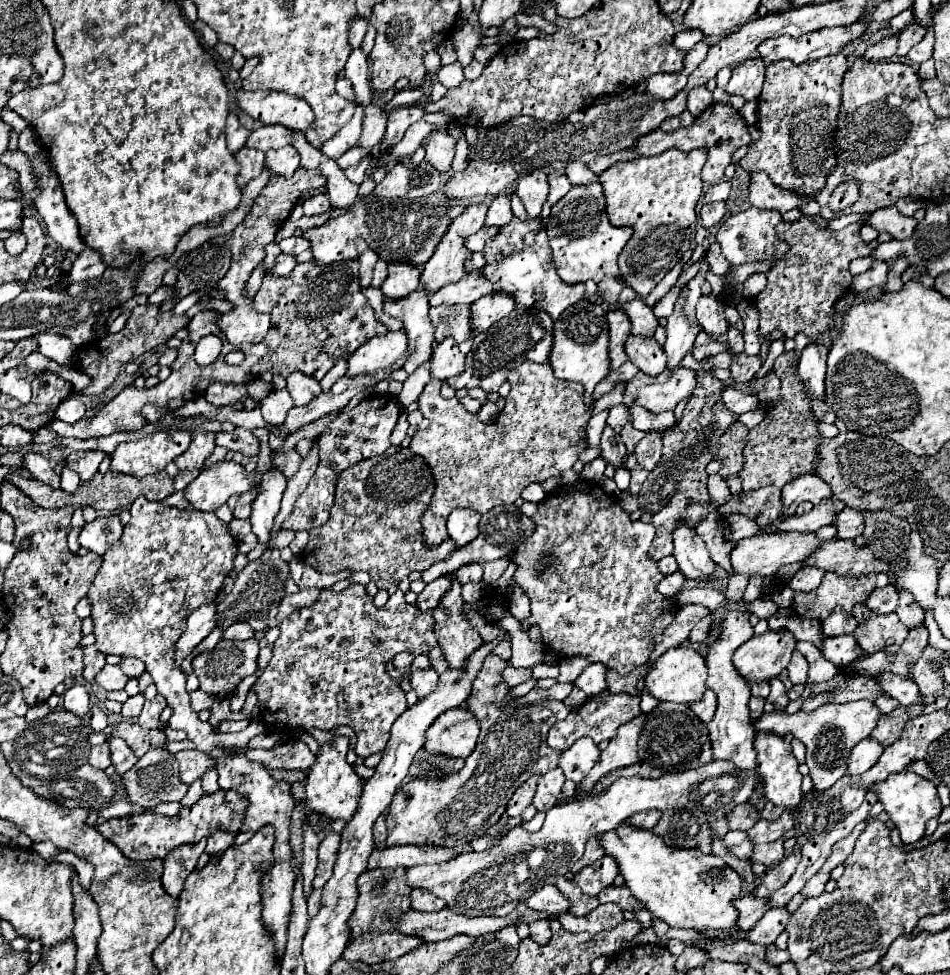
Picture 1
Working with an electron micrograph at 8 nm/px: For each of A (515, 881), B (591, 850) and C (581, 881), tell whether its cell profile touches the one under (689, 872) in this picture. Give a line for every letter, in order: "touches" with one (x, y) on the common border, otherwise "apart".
A: touches (613, 828)
B: touches (601, 844)
C: touches (615, 861)

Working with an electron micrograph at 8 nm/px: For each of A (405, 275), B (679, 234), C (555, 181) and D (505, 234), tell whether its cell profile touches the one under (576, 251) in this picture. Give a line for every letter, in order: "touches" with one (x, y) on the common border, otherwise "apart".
A: apart
B: touches (616, 226)
C: touches (563, 196)
D: touches (554, 265)

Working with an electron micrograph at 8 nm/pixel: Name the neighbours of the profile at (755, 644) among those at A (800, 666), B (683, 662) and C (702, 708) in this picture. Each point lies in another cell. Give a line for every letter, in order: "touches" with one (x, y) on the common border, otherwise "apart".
A: touches (790, 658)
B: apart
C: apart

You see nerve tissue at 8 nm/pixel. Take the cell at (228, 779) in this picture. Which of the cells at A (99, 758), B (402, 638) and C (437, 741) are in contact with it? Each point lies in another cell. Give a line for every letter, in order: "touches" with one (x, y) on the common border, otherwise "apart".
A: apart
B: touches (263, 722)
C: apart

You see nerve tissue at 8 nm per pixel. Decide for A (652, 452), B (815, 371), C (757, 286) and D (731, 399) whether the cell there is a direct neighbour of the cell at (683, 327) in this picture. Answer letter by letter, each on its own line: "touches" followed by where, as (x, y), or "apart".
A: apart
B: apart
C: apart
D: apart

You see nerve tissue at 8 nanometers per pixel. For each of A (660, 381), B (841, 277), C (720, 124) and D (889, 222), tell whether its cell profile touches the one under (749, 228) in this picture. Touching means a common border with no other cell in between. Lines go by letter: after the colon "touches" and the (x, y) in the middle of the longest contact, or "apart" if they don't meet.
A: apart
B: touches (779, 239)
C: apart
D: apart

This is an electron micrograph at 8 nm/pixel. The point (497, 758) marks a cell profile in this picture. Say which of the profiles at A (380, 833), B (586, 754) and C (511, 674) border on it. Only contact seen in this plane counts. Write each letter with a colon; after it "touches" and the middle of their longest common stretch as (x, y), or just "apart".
A: touches (387, 831)
B: touches (558, 758)
C: touches (502, 677)

